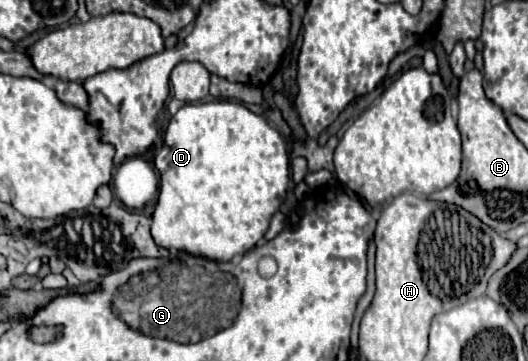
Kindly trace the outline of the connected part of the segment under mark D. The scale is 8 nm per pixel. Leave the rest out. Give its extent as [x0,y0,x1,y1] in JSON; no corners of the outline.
[151,100,289,260]

